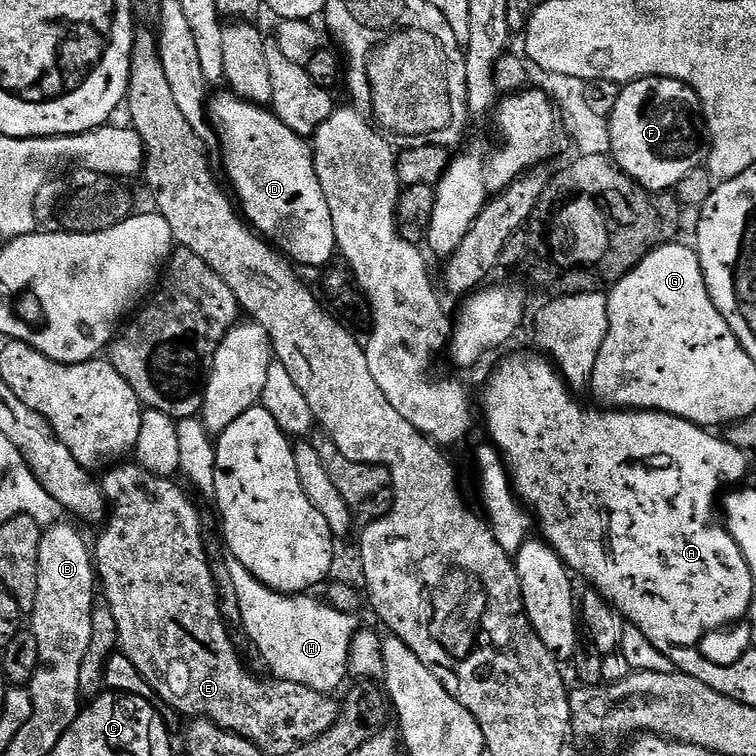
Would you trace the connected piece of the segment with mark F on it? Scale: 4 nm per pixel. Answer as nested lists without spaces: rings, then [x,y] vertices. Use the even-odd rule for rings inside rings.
[[[647,76],[621,87],[609,124],[610,156],[615,167],[653,194],[675,189],[706,156],[706,125],[698,94],[674,78]]]

